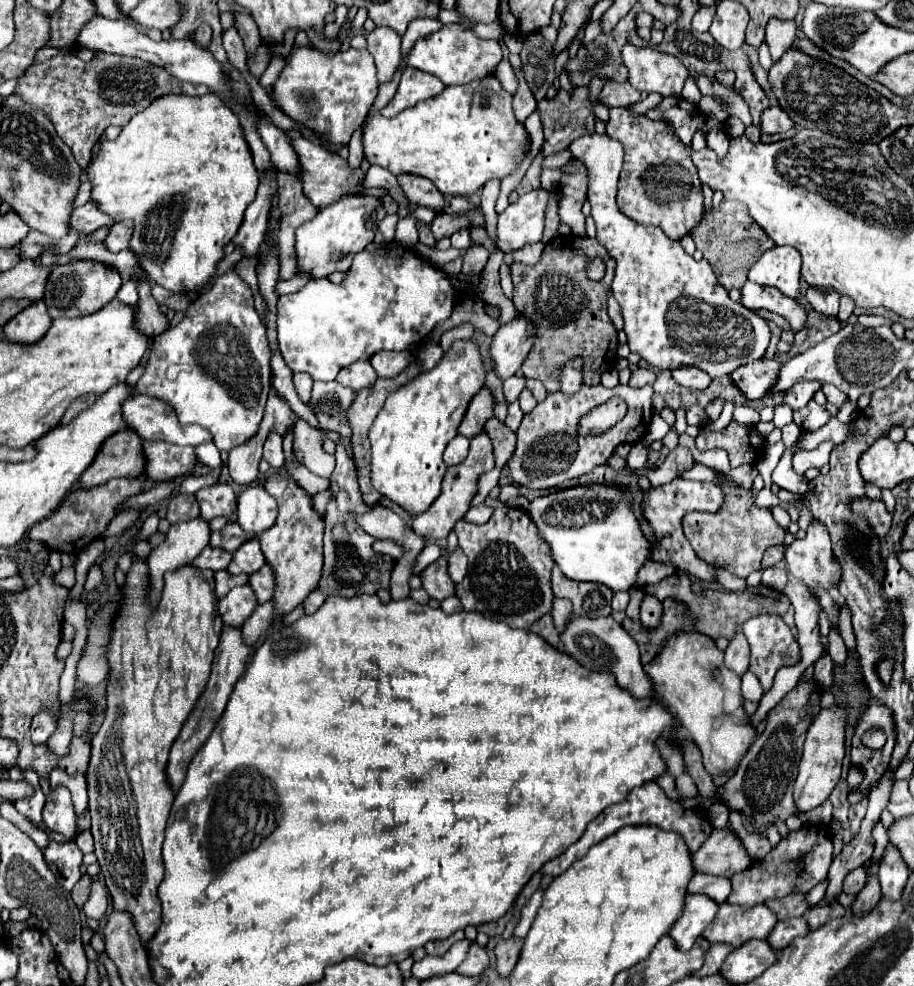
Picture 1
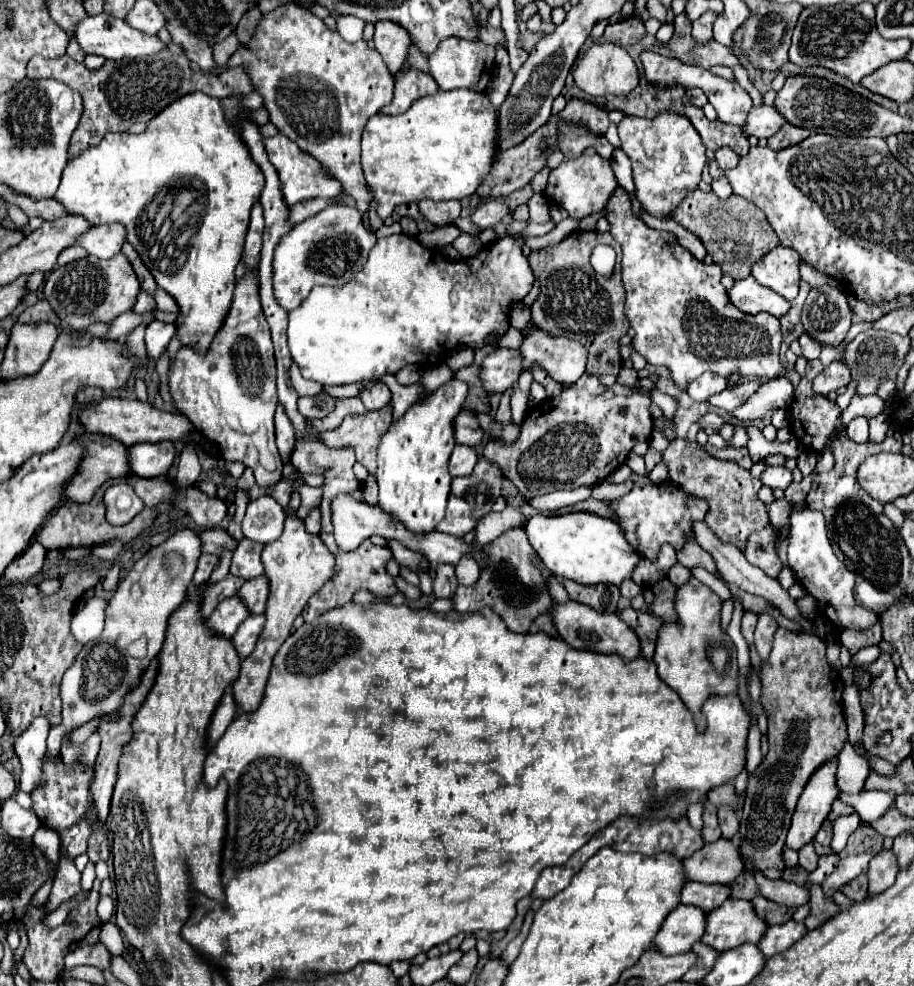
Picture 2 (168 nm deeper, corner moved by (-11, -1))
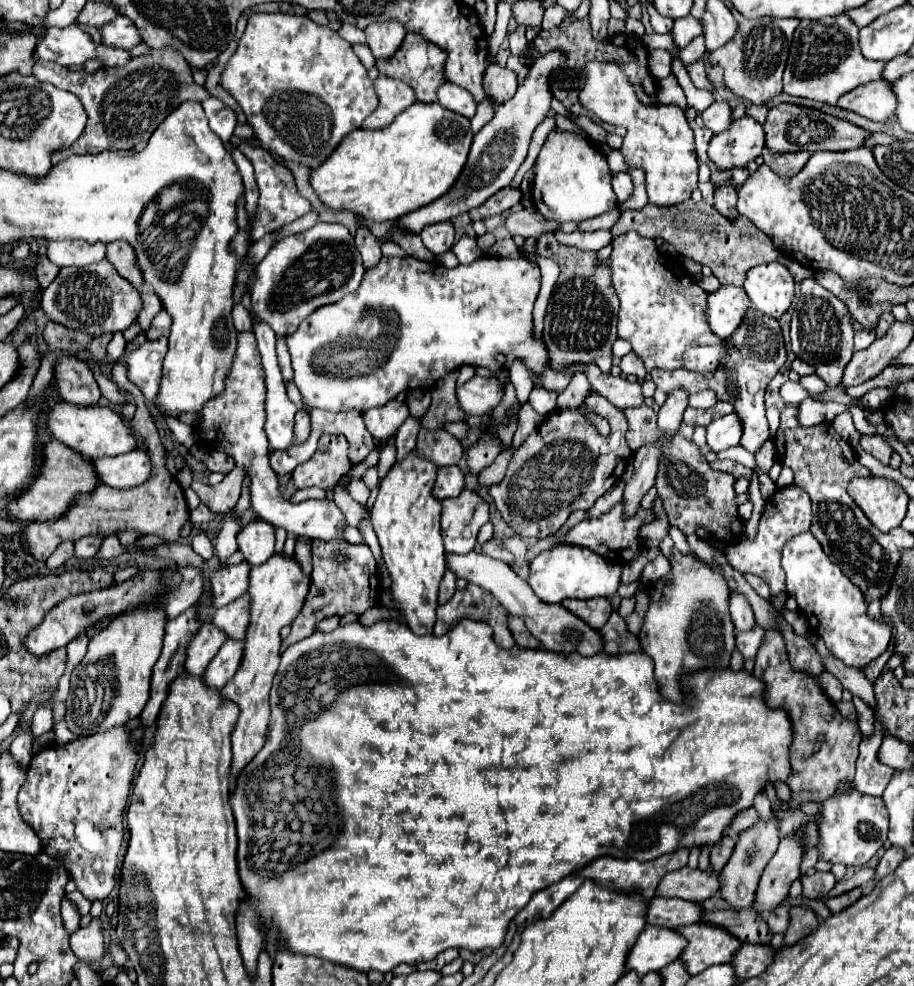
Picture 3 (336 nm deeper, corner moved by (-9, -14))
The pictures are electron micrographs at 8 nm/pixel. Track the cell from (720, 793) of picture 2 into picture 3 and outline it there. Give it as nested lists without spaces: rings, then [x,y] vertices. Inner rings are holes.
[[[750,807],[750,811],[742,811],[742,815],[738,815],[734,825],[730,825],[730,831],[732,831],[732,835],[740,835],[748,827],[752,827],[756,821],[758,821],[758,813],[754,807]]]

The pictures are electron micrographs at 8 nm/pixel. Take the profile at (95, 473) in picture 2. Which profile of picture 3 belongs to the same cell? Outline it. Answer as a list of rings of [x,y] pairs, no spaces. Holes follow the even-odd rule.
[[[48,441],[44,445],[44,465],[40,467],[40,475],[26,491],[22,491],[18,499],[6,505],[6,511],[20,521],[50,521],[66,513],[74,495],[88,493],[94,487],[98,487],[98,477],[94,475],[94,467],[90,467],[90,461],[82,459],[76,451],[70,451],[58,441]]]

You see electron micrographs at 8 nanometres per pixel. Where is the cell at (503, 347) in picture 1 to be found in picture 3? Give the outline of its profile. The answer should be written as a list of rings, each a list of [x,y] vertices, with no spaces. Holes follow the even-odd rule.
[[[474,375],[470,381],[466,381],[462,387],[456,389],[456,399],[458,407],[466,413],[466,417],[470,415],[482,417],[494,411],[494,407],[502,399],[502,393],[504,393],[502,385],[496,379]]]

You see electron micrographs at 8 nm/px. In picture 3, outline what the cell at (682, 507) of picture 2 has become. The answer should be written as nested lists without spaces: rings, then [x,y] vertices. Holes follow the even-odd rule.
[[[616,503],[608,513],[600,515],[600,517],[588,517],[582,523],[574,525],[566,533],[564,543],[586,547],[586,549],[602,555],[608,561],[622,561],[622,559],[626,561],[626,559],[630,559],[630,551],[634,553],[638,549],[638,529],[640,529],[640,525],[648,523],[652,519],[654,517],[644,509],[640,509],[638,515],[634,515],[634,519],[622,519],[622,503]]]

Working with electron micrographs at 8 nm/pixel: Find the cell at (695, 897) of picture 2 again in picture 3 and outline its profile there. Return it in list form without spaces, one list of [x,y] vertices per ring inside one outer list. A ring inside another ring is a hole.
[[[654,897],[650,899],[646,909],[646,925],[658,925],[668,929],[692,925],[698,921],[698,911],[702,911],[700,905],[686,903],[684,899]]]

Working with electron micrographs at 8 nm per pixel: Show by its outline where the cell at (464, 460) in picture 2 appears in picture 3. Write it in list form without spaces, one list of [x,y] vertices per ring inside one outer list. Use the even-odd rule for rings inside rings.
[[[454,465],[454,467],[442,467],[436,473],[434,481],[434,491],[432,495],[436,499],[446,499],[446,497],[456,497],[464,489],[464,473]]]

